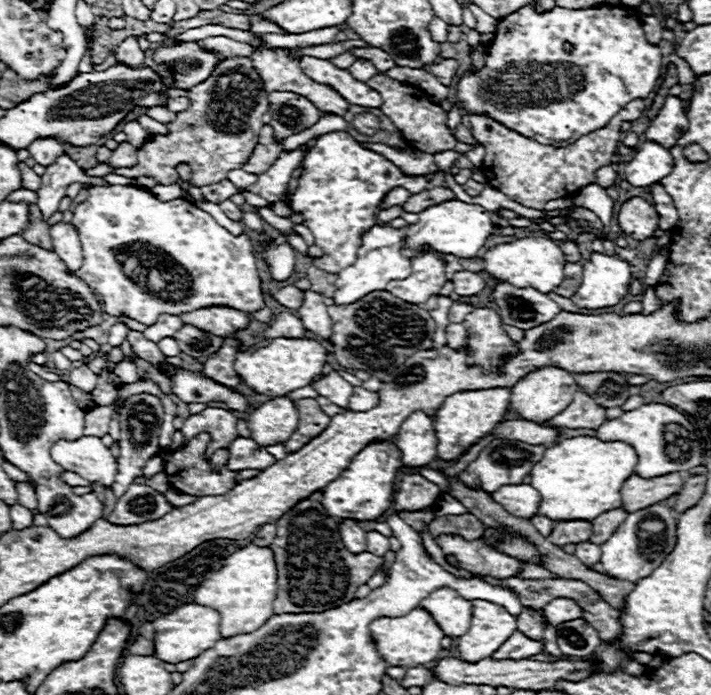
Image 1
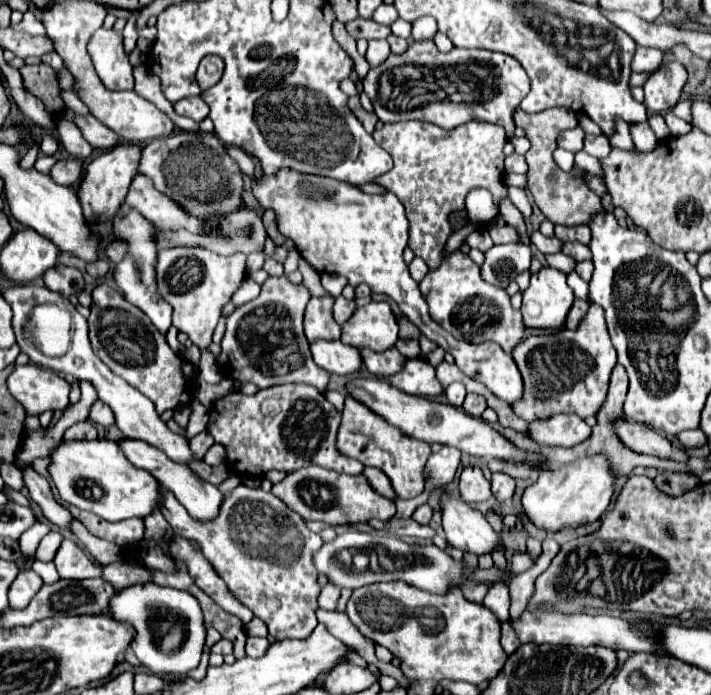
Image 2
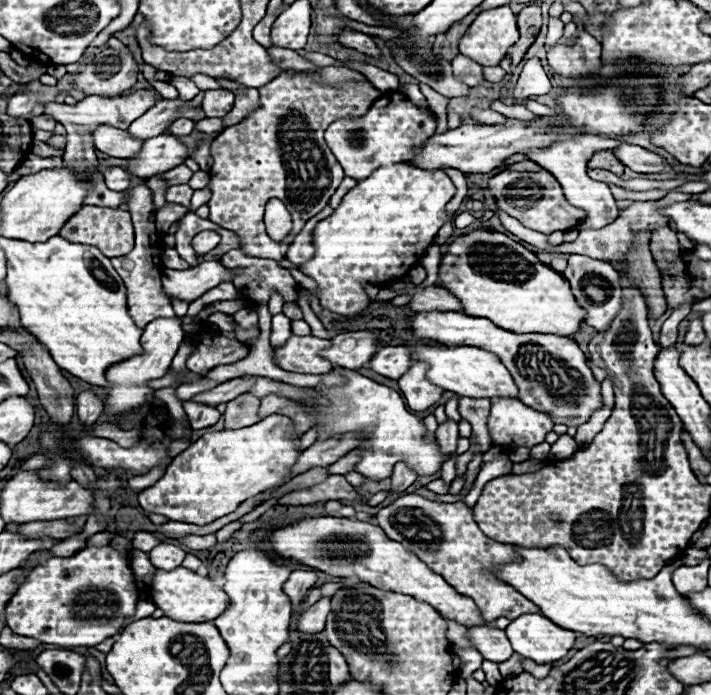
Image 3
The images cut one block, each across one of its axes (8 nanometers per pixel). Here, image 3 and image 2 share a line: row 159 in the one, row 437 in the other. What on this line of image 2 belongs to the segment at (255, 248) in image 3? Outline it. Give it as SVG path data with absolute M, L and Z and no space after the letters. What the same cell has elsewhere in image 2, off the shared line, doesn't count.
M282 384L258 390L252 396L232 392L214 402L208 416L208 432L226 446L228 470L240 476L264 476L268 470L294 472L312 464L342 474L362 474L364 470L362 462L336 452L334 426L340 424L340 412L314 386Z

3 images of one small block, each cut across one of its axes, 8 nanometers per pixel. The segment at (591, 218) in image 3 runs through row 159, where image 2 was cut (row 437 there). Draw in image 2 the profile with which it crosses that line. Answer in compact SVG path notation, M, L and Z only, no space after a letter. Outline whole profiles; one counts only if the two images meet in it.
M554 414L544 420L528 422L528 436L540 446L572 448L590 438L592 428L576 414Z

